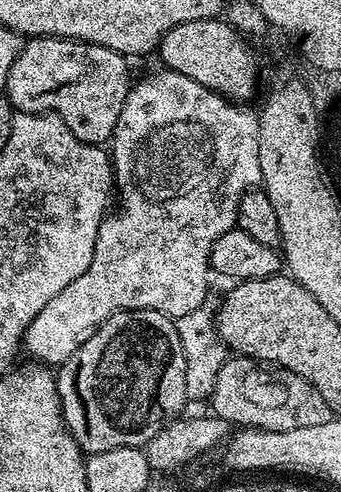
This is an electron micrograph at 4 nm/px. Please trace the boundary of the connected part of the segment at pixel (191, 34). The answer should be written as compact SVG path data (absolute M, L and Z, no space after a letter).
M221 17L205 18L169 30L159 42L156 54L162 57L165 69L180 72L188 80L196 80L196 84L215 90L232 102L246 104L259 89L260 62L250 46L253 45Z

